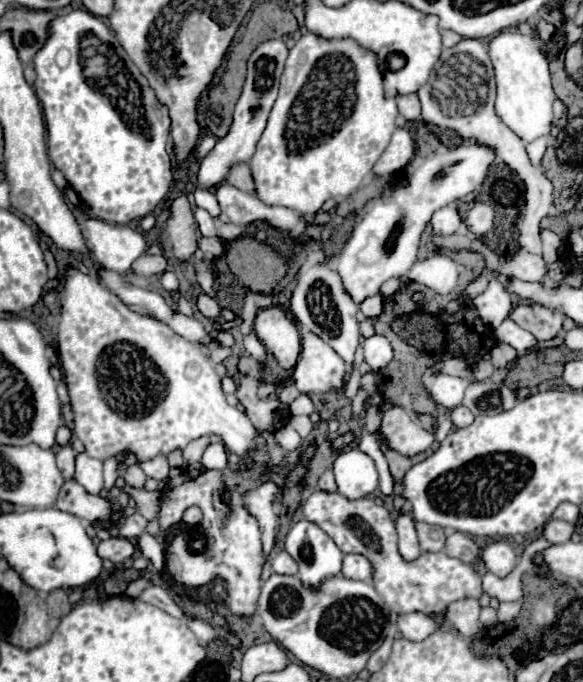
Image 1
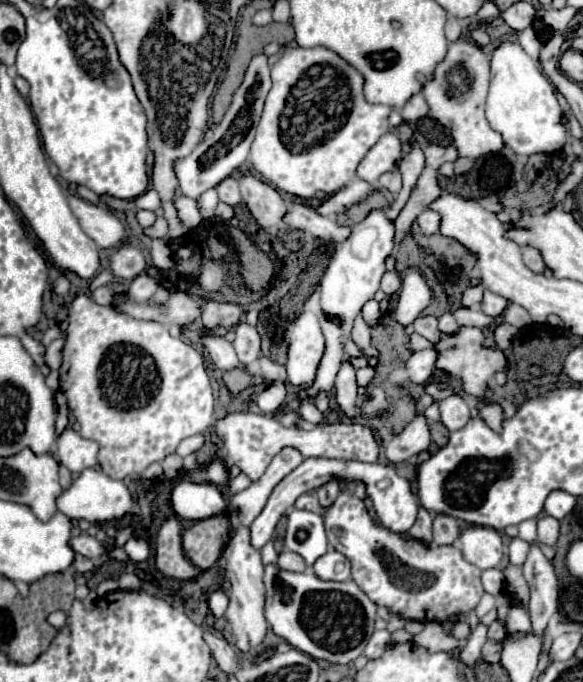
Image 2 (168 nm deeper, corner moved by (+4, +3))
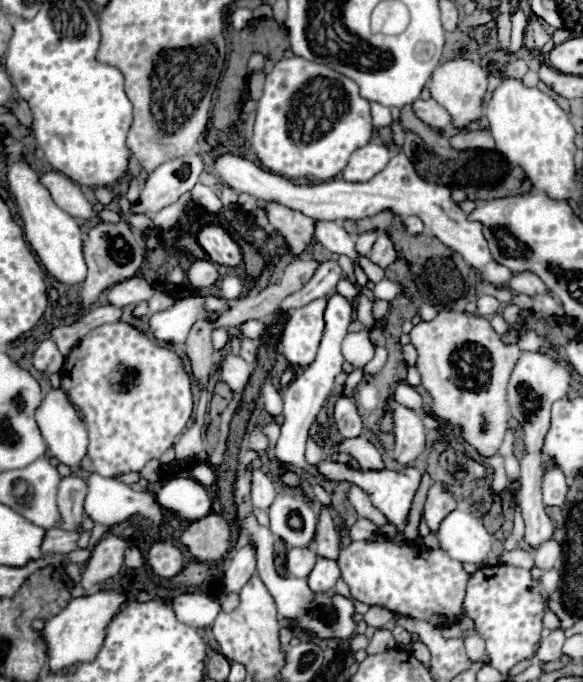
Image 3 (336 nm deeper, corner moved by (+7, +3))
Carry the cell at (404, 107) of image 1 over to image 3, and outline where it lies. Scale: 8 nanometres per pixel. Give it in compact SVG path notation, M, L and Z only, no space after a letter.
M416 99L412 103L416 117L426 123L432 129L444 129L446 125L450 125L450 115L444 107L440 107L436 101L432 99Z

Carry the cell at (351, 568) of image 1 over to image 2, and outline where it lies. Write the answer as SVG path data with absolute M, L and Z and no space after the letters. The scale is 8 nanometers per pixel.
M331 549L319 561L315 561L313 571L323 581L349 581L351 579L351 563L339 551Z

